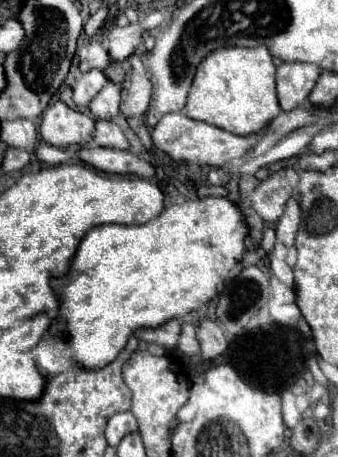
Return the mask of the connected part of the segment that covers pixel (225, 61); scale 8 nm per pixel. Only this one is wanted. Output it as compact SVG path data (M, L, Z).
M265 45L257 47L221 47L209 53L209 59L197 67L191 91L183 113L191 119L201 119L235 135L251 135L261 131L273 117L279 115L275 93L273 55Z

